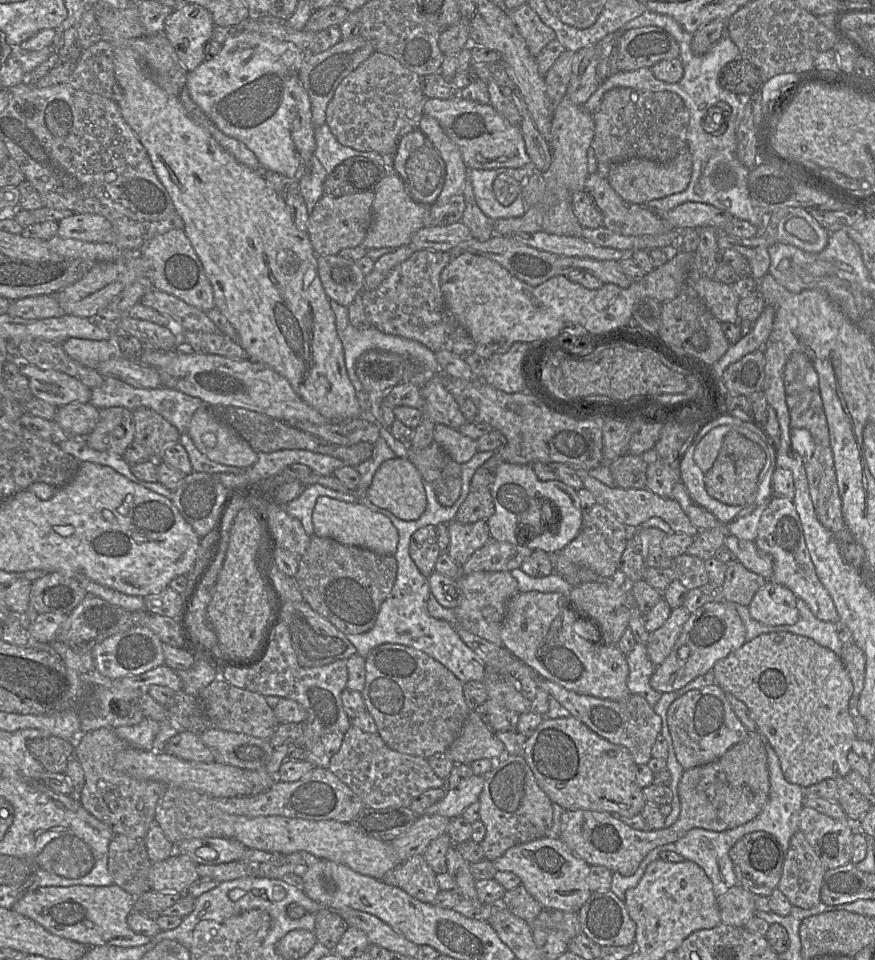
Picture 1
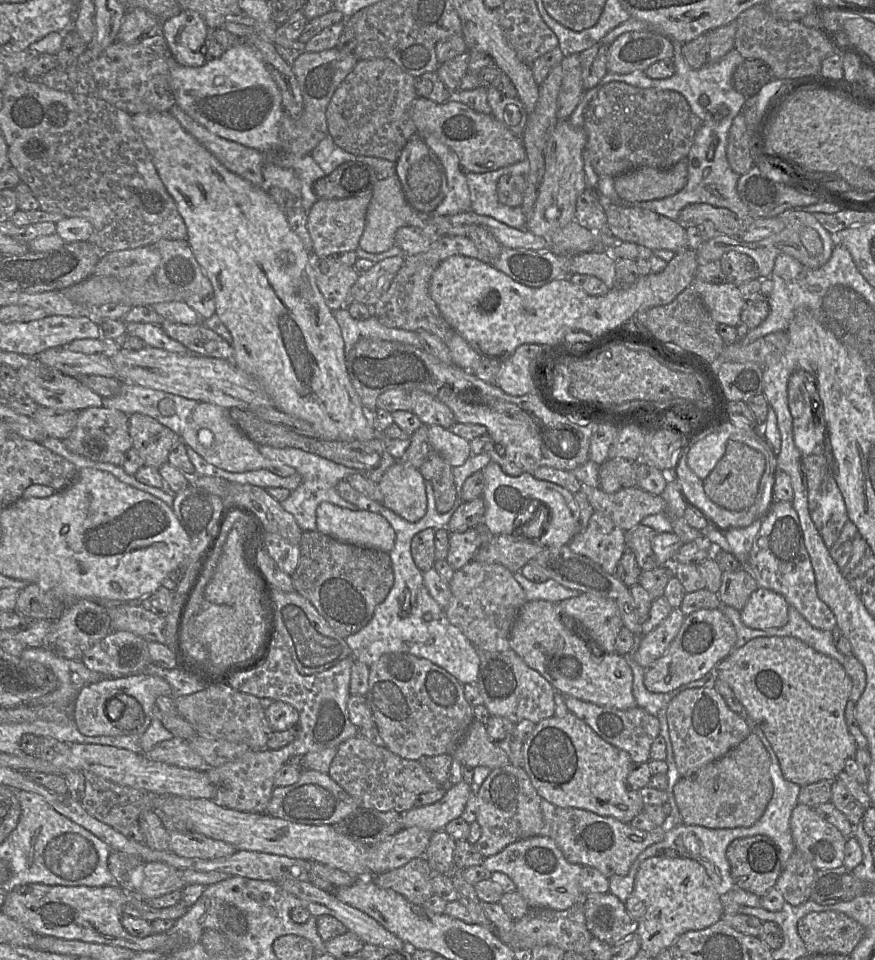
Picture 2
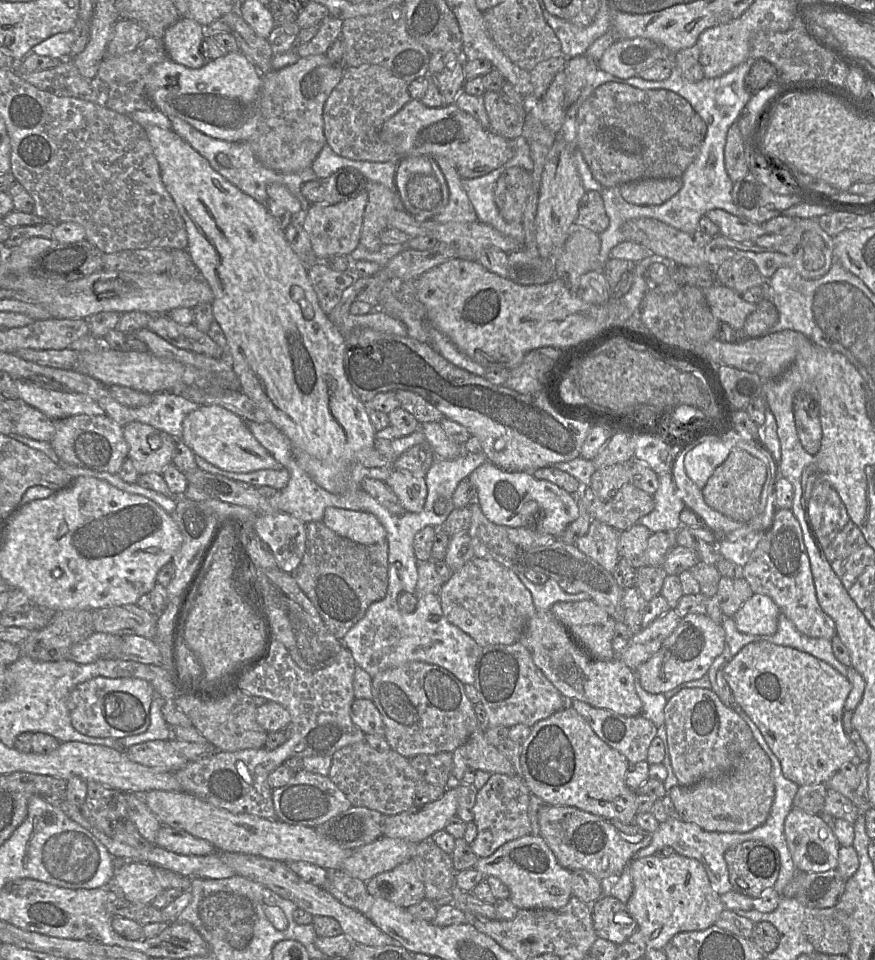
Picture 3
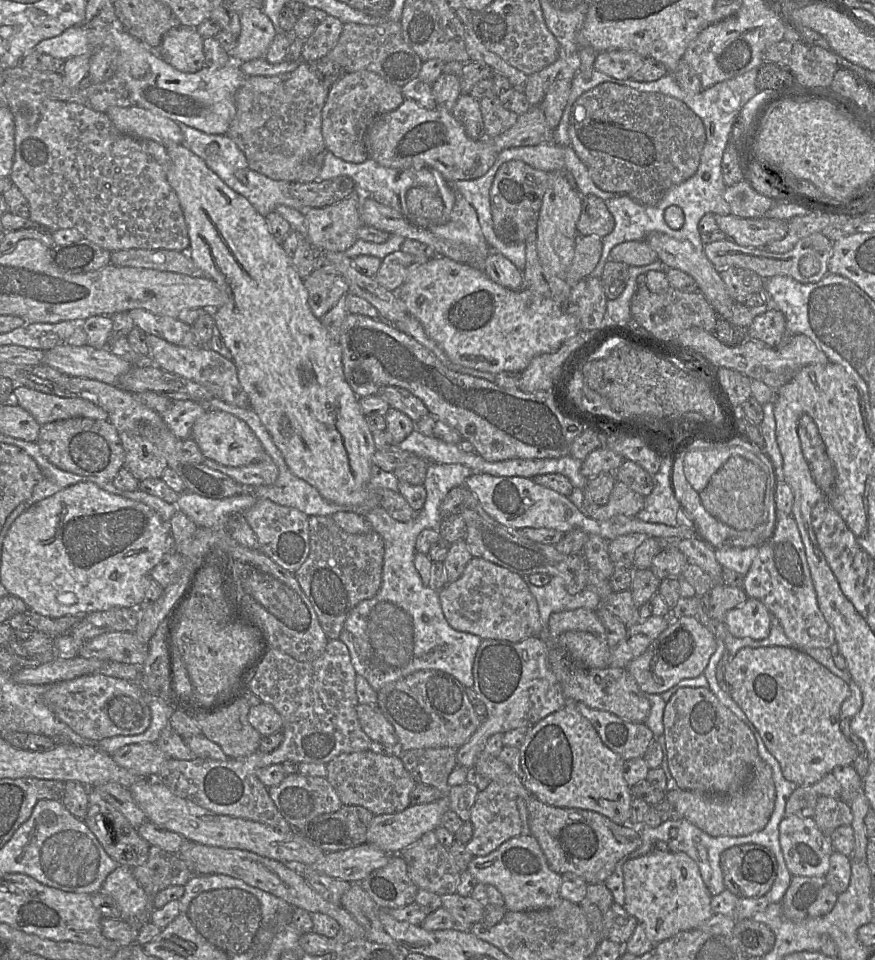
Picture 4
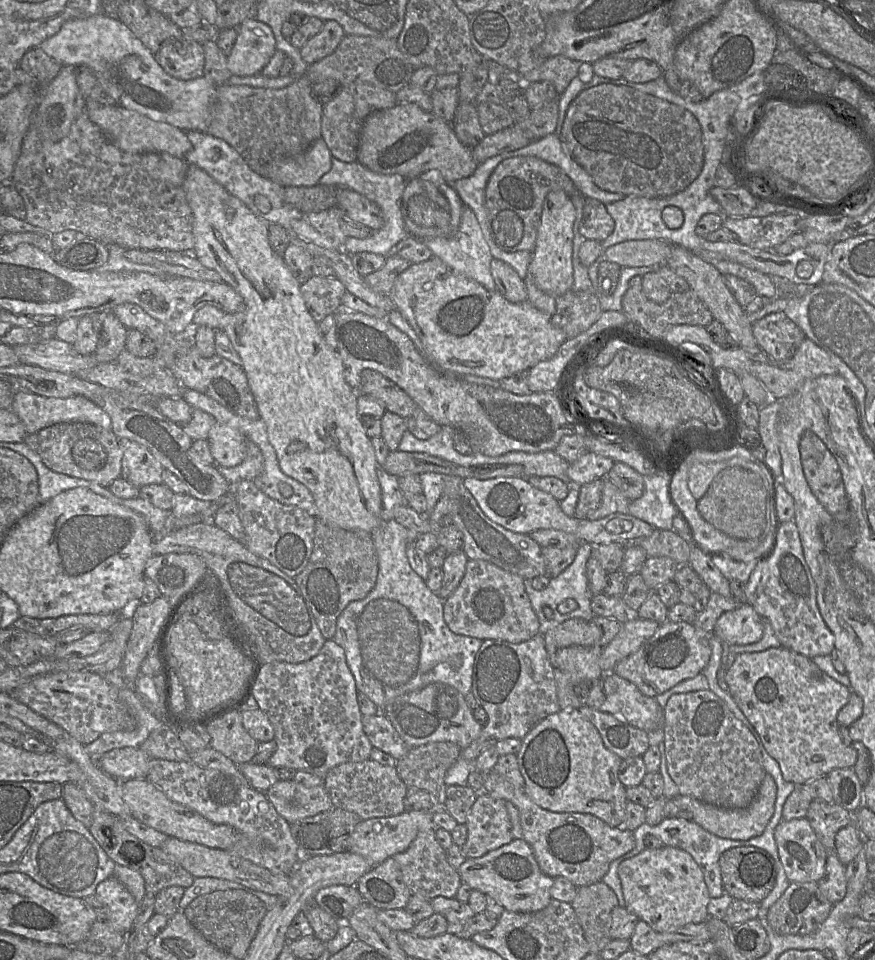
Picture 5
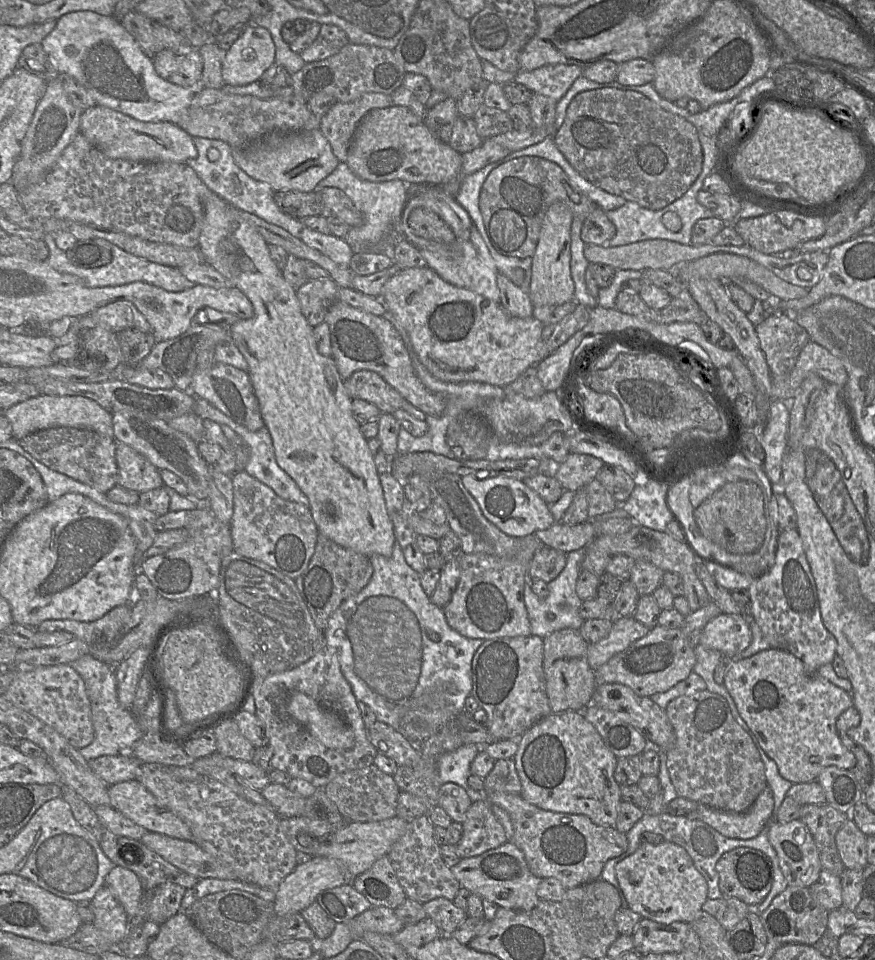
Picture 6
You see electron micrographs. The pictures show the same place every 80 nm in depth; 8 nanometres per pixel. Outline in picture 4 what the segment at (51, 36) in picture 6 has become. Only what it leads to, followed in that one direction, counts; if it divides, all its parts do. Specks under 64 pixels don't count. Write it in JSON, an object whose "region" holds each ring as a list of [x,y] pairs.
{"region":[[[118,24],[107,28],[86,29],[81,25],[66,29],[62,34],[39,42],[35,50],[49,54],[55,58],[68,60],[88,52],[94,52],[104,45],[114,45],[118,50],[117,69],[115,76],[124,80],[134,105],[151,112],[193,127],[206,134],[226,134],[231,121],[236,114],[235,94],[248,78],[241,71],[240,63],[231,61],[222,68],[204,66],[196,73],[184,73],[176,70],[165,62],[157,53],[157,49],[150,49],[140,40],[130,35]]]}

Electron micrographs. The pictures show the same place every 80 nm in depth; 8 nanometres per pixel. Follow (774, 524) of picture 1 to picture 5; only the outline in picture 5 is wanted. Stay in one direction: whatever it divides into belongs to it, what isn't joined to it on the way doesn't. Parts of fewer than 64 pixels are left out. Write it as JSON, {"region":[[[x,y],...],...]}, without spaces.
{"region":[[[793,520],[787,521],[787,522],[781,522],[778,524],[777,536],[776,536],[776,547],[775,547],[773,555],[767,561],[757,561],[755,568],[753,569],[748,581],[745,584],[746,584],[747,602],[756,610],[756,612],[762,617],[763,620],[769,621],[775,636],[780,642],[779,647],[788,648],[810,659],[814,658],[815,656],[830,655],[830,653],[835,649],[835,637],[833,633],[831,632],[831,630],[826,625],[826,623],[824,622],[820,614],[818,604],[817,604],[816,584],[812,578],[810,569],[805,561],[803,548],[800,541],[799,531],[798,531],[796,523]]]}

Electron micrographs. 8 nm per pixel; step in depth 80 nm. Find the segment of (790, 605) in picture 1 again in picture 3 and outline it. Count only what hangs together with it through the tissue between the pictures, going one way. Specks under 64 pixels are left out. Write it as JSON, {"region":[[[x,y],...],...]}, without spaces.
{"region":[[[753,593],[733,615],[736,629],[743,634],[770,635],[778,628],[781,611],[767,595]]]}

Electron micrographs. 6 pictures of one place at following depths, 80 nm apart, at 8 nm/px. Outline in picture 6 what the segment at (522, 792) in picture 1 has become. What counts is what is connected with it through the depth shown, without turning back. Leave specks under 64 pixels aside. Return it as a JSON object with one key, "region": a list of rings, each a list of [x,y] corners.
{"region":[[[487,798],[472,803],[462,827],[462,838],[456,845],[457,855],[461,859],[481,855],[508,841],[502,824],[493,812],[493,805]]]}

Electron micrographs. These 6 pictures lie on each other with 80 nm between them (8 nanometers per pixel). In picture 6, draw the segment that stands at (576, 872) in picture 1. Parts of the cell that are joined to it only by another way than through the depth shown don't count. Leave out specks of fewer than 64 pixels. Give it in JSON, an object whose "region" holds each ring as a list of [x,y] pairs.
{"region":[[[511,841],[481,855],[461,859],[451,871],[461,887],[501,908],[531,910],[540,900],[537,888],[541,879],[531,873],[524,853]]]}

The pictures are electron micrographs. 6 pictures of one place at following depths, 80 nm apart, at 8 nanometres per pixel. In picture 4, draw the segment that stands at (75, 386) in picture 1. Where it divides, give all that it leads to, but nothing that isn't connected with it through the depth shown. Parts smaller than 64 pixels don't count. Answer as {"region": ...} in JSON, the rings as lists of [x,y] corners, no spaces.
{"region":[[[15,385],[13,402],[27,412],[42,426],[47,423],[75,417],[108,420],[101,407],[82,397],[61,397]]]}

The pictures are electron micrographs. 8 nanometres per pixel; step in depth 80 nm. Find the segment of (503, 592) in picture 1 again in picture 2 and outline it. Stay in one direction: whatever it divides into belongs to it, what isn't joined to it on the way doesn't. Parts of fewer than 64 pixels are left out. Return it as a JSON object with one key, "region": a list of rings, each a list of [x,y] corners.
{"region":[[[472,560],[455,571],[449,582],[451,598],[444,612],[480,652],[510,649],[510,634],[520,609],[528,601],[514,573],[500,564]]]}

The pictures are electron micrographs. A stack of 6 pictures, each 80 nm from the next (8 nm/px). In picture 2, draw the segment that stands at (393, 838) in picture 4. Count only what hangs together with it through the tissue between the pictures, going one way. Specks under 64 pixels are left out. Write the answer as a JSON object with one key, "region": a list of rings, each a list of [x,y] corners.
{"region":[[[462,780],[447,790],[444,797],[434,804],[413,807],[406,813],[401,813],[403,814],[403,829],[419,827],[431,833],[444,830],[450,821],[461,817],[473,792],[472,784]]]}

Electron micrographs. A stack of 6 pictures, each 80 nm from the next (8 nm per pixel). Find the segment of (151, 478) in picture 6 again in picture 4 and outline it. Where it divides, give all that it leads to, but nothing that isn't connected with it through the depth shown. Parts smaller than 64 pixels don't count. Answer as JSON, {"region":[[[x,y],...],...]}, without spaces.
{"region":[[[131,431],[120,432],[120,439],[125,452],[123,467],[139,481],[162,478],[167,461],[152,442]]]}

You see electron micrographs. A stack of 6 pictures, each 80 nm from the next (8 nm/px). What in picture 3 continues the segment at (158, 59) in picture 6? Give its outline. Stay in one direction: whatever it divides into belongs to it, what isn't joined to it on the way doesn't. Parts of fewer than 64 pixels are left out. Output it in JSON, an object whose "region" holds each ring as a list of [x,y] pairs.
{"region":[[[180,18],[164,32],[163,45],[168,59],[190,69],[205,65],[202,42],[206,36],[205,28],[194,20]]]}

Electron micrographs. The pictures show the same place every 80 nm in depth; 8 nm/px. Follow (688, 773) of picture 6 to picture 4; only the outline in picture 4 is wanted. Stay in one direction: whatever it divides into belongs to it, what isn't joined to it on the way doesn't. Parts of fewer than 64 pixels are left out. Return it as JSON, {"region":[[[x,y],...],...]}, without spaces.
{"region":[[[709,688],[679,689],[666,704],[663,722],[668,766],[678,788],[733,794],[751,780],[755,763],[761,758],[755,736]]]}

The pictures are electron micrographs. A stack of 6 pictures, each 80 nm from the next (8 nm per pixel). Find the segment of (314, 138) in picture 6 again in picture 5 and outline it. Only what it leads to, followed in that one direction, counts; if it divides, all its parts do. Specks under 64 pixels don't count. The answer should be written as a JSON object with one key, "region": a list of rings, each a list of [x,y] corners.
{"region":[[[320,137],[305,152],[270,162],[263,167],[263,176],[283,187],[314,186],[331,169],[332,157]]]}

